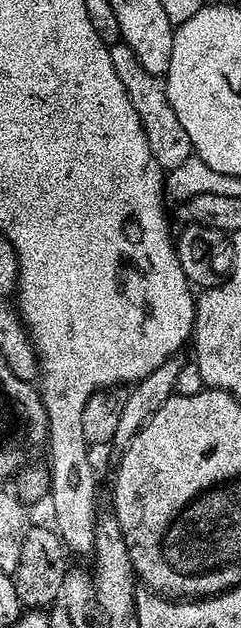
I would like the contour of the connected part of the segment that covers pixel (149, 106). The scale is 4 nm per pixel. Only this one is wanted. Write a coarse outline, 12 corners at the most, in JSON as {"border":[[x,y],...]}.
{"border":[[122,40],[112,67],[164,171],[194,153],[166,82]]}

